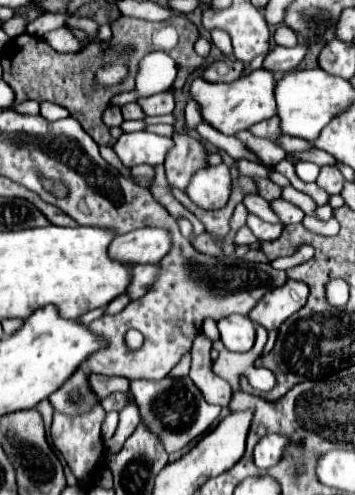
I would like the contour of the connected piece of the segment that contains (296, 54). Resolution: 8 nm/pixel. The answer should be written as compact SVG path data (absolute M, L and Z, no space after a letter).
M298 42L296 46L292 48L286 48L286 46L274 46L268 56L264 58L264 68L266 70L274 70L274 72L292 72L298 68L298 64L302 62L302 58L306 56L308 52L308 44L306 42Z

